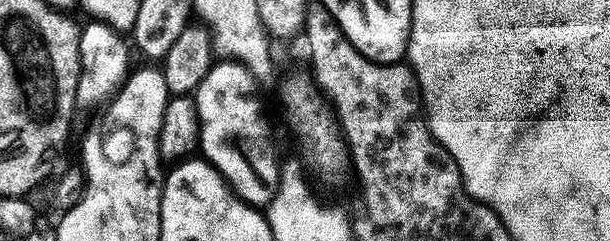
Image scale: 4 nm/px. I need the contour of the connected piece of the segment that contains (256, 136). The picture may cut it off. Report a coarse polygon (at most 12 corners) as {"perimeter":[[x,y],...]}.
{"perimeter":[[214,61],[195,92],[202,155],[249,205],[281,166],[259,83]]}

